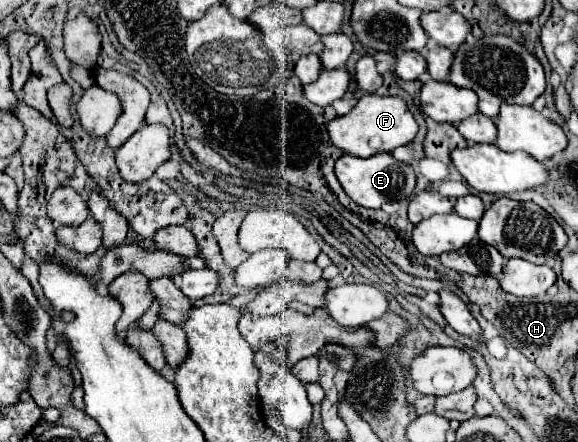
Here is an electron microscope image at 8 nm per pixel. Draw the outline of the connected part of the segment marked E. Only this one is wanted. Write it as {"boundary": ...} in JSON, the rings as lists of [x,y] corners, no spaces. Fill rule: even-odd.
{"boundary":[[[380,153],[368,159],[354,157],[354,155],[342,155],[336,161],[336,177],[340,185],[344,187],[346,195],[368,209],[380,209],[384,203],[390,201],[404,201],[412,197],[416,187],[416,173],[408,163],[396,161],[390,153]]]}

